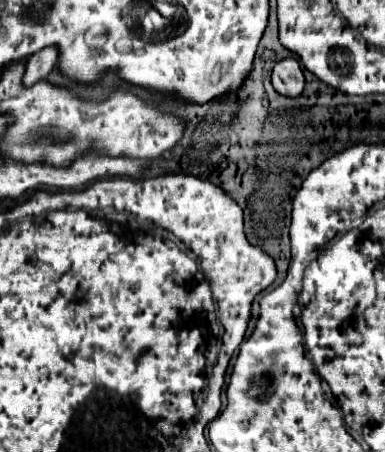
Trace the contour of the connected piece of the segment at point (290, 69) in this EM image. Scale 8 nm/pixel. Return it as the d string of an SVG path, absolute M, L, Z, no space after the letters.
M296 58L276 62L272 70L272 86L284 96L298 96L304 90L304 74Z

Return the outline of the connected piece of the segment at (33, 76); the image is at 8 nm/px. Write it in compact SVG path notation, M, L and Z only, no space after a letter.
M44 48L36 54L32 54L26 62L26 72L22 78L22 86L32 86L40 80L44 80L56 64L56 48Z

